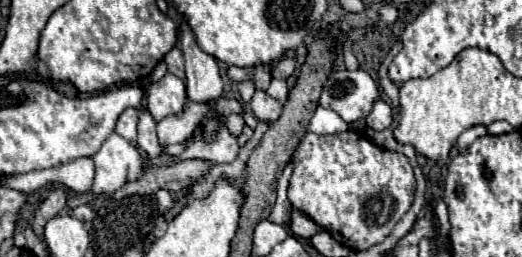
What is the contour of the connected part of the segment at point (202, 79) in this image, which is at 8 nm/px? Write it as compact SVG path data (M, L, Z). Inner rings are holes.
M180 22L180 44L186 60L186 92L188 100L194 102L214 102L222 94L222 78L218 60L206 54L194 38L190 26Z

